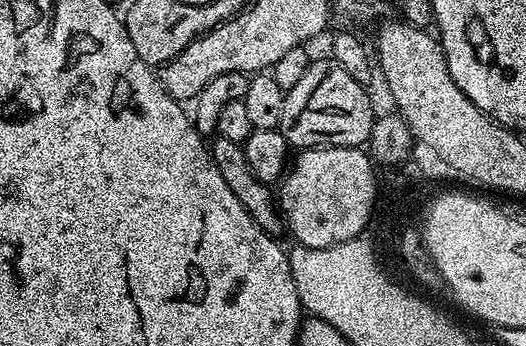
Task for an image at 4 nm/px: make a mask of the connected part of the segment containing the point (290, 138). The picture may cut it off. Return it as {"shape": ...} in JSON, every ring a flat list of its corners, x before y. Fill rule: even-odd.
{"shape":[[332,58,314,59,307,74,303,74,303,78,299,78,299,82,295,82,295,86,288,88,285,93,279,131,285,136,285,141,297,150,327,146,355,148,368,141,374,121,372,103,368,101,365,85,355,82,355,78,351,78,351,74,347,74,347,70,343,70,343,66,336,64]]}

